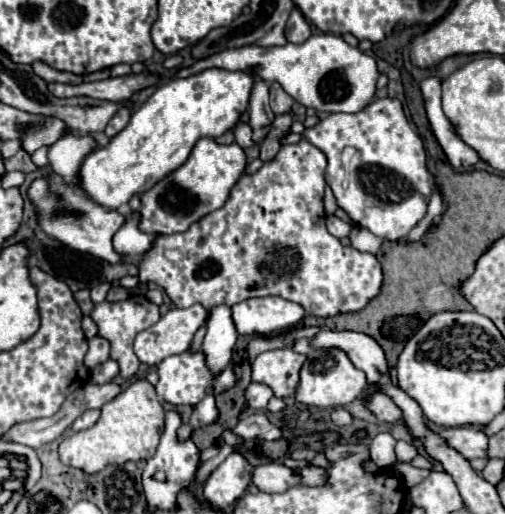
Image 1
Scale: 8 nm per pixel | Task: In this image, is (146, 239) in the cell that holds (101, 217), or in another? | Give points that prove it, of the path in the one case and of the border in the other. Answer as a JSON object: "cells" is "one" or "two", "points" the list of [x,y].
{"cells":"two","points":[[126,261],[125,257],[116,251],[113,238],[124,226],[127,213]]}

